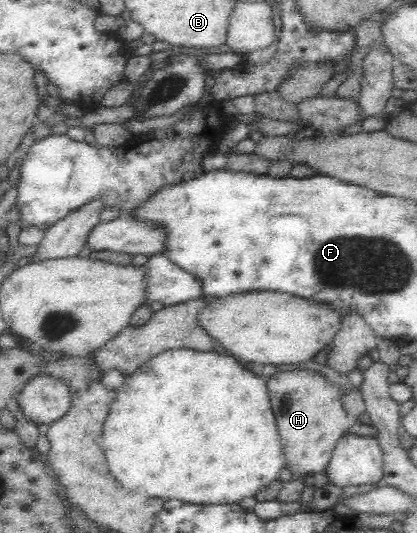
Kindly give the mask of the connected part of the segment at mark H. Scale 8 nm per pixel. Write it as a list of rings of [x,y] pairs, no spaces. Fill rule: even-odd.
[[[305,369],[276,371],[266,379],[266,387],[270,395],[270,407],[276,417],[286,468],[292,471],[295,479],[320,474],[321,471],[326,470],[338,440],[347,433],[350,426],[346,410],[343,408],[340,390],[319,371]]]

